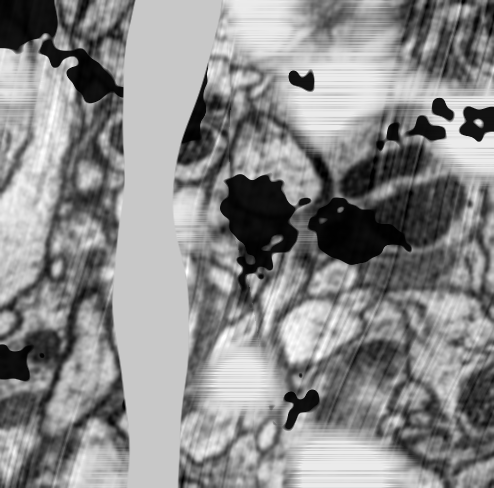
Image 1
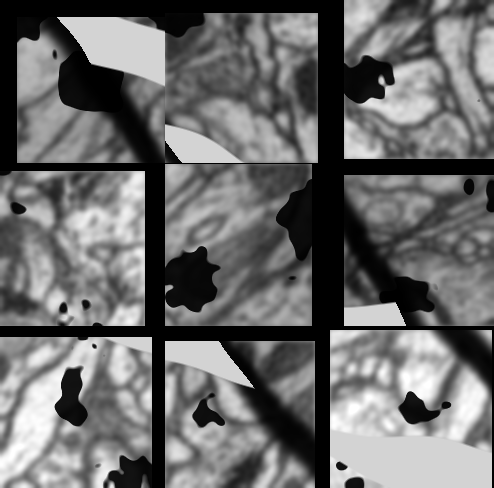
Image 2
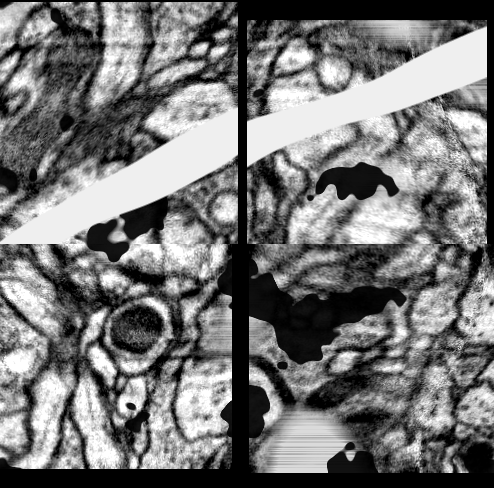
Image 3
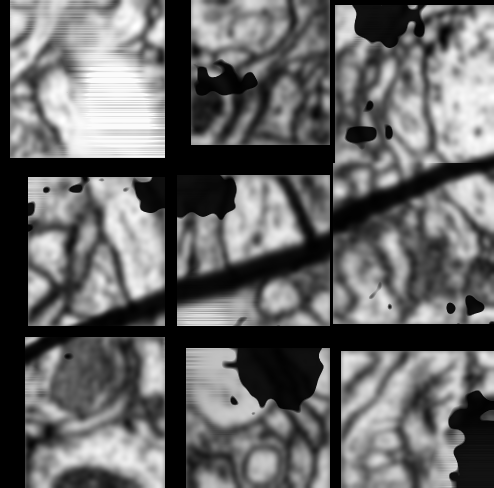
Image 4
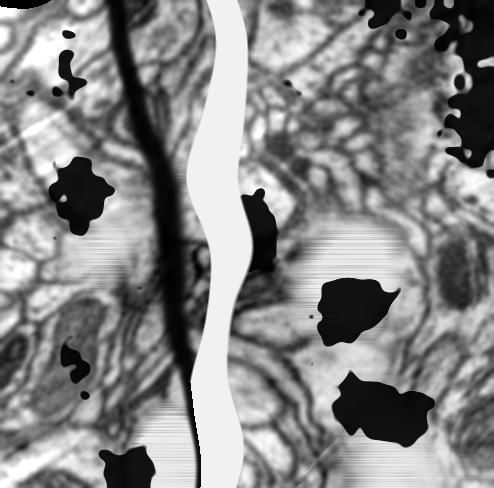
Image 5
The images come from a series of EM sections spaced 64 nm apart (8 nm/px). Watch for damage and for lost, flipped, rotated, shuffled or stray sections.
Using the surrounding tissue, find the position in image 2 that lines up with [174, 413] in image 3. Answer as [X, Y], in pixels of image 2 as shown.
[222, 407]

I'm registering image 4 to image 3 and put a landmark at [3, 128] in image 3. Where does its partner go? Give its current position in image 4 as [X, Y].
[44, 376]

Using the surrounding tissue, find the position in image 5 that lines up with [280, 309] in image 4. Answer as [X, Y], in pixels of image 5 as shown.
[294, 328]

